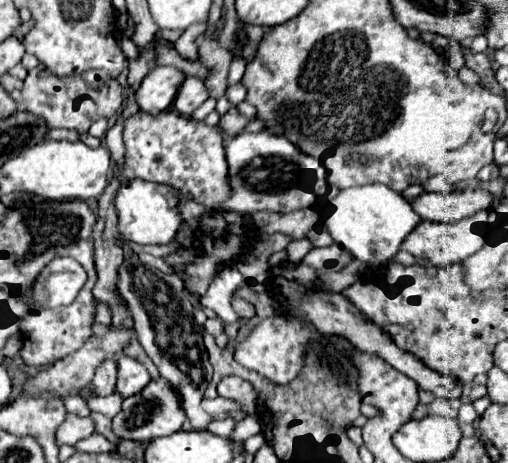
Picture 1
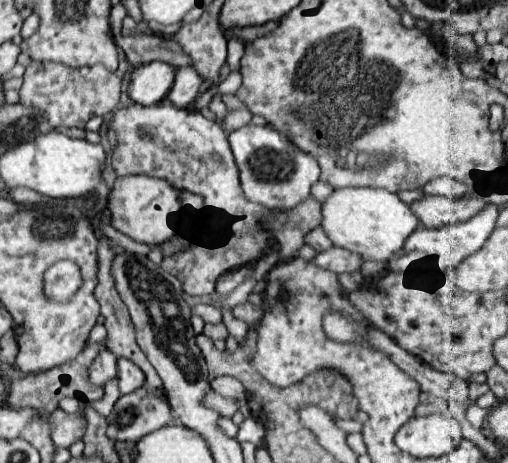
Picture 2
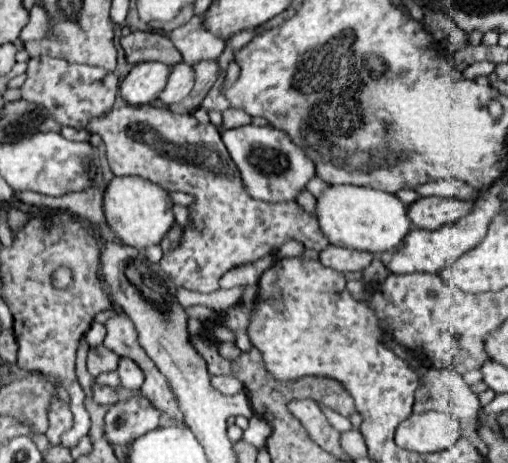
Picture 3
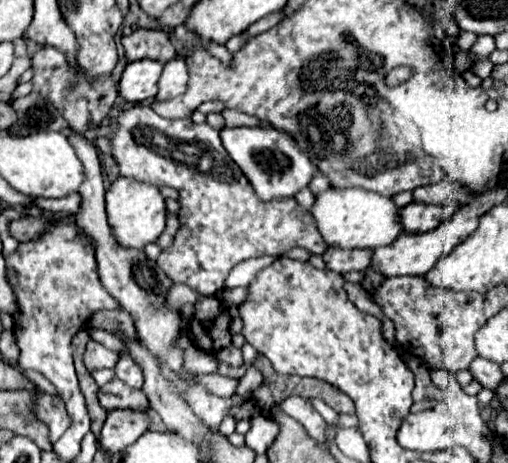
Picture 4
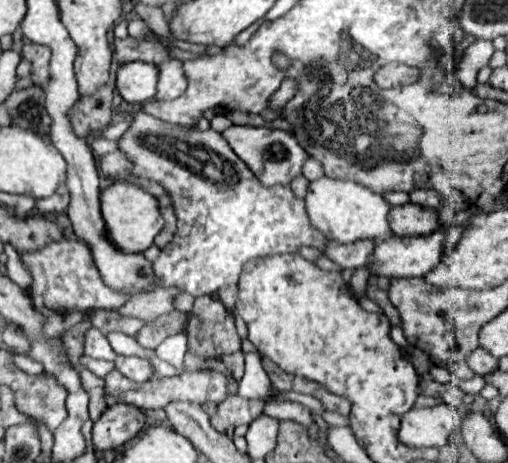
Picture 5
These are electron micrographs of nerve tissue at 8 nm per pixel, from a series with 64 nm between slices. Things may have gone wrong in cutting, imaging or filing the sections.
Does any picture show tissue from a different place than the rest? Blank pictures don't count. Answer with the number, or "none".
none

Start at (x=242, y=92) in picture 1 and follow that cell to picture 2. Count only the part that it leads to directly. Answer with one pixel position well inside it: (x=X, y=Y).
(x=232, y=85)

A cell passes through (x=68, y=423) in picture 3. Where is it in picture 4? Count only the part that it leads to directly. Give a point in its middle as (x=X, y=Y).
(x=52, y=410)

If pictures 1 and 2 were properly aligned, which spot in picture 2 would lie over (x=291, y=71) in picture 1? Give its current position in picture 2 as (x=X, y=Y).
(x=288, y=70)

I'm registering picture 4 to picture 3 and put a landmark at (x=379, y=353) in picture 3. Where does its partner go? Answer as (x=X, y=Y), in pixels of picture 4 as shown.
(x=376, y=354)

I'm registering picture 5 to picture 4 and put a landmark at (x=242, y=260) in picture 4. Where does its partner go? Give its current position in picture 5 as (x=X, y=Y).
(x=244, y=260)

